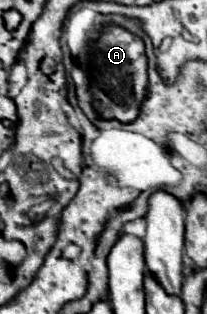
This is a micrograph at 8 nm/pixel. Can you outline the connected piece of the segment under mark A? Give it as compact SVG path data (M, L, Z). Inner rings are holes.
M105 25L101 29L99 39L89 45L85 71L91 71L91 97L93 109L99 119L103 121L119 121L119 123L133 123L139 117L141 105L147 97L147 55L141 37L133 35L125 27L119 25ZM127 77L133 79L133 89L129 89Z

